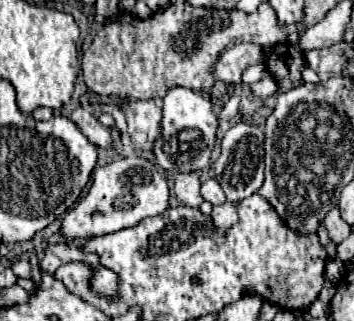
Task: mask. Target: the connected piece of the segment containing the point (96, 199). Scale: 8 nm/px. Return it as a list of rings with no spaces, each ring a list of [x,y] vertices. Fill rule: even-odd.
[[[122,158],[112,164],[106,164],[96,170],[94,182],[88,190],[88,196],[82,198],[62,220],[60,232],[66,234],[68,238],[94,238],[102,234],[112,234],[122,228],[130,228],[138,224],[140,220],[148,216],[160,216],[168,208],[168,184],[164,174],[158,170],[158,166],[146,158]],[[124,182],[130,190],[134,190],[136,204],[130,210],[116,210],[112,206],[114,198],[118,196],[120,190],[124,190]]]

